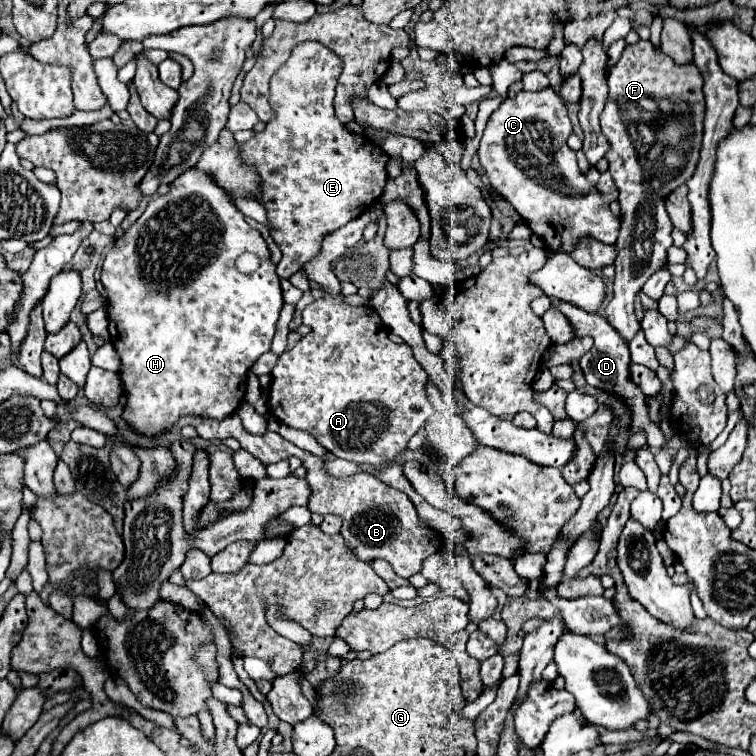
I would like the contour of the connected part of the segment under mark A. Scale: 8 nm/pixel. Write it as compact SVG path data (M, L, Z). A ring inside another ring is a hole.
M382 206L372 214L362 214L342 228L324 236L318 256L304 264L304 272L316 282L324 298L314 300L302 312L304 324L310 326L310 334L296 342L292 350L280 354L274 370L272 370L272 388L268 398L268 410L272 410L274 418L288 424L290 428L310 432L328 452L336 458L344 458L356 464L374 464L380 466L384 462L392 462L402 450L406 450L410 438L418 432L418 428L434 414L434 406L426 394L426 372L414 360L414 354L408 344L394 344L388 338L388 328L384 328L382 320L378 320L378 312L364 306L350 306L340 294L340 280L332 272L332 262L352 248L362 238L362 230L368 222L376 222L384 214Z

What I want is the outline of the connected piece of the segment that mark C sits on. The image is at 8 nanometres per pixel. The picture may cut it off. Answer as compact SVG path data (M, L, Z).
M546 88L546 90L540 90L540 92L526 92L526 90L522 90L522 92L518 92L514 98L506 98L506 100L500 104L500 108L490 116L490 120L488 120L486 128L484 128L482 142L480 142L480 162L482 162L484 170L486 170L488 180L490 180L490 182L494 184L494 188L514 206L514 210L524 218L524 222L530 226L530 230L532 230L536 236L540 236L542 242L546 244L546 248L552 250L552 252L572 252L574 246L578 244L578 240L582 240L582 238L586 238L586 236L590 236L590 238L594 238L594 240L600 240L602 244L614 244L614 242L618 240L618 232L620 232L620 218L612 214L608 202L602 198L602 194L598 192L596 184L594 184L594 182L588 182L586 176L582 174L582 170L578 168L576 152L570 150L568 144L566 144L566 138L568 138L570 134L572 134L572 124L570 124L566 106L562 104L560 96L558 96L552 88Z

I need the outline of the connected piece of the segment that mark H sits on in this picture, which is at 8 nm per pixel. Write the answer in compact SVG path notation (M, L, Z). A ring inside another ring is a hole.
M190 168L182 176L178 176L170 192L166 196L156 196L154 200L148 202L144 214L132 224L114 244L114 248L106 254L104 266L102 266L102 284L108 292L108 318L110 318L110 340L120 356L120 380L124 388L124 412L122 418L132 426L138 434L148 436L148 438L160 438L162 434L170 432L172 426L182 418L182 416L202 416L202 418L212 418L212 420L222 420L238 410L238 406L244 402L246 394L246 372L250 366L256 362L260 354L270 350L272 336L274 336L274 326L280 316L280 308L284 306L282 300L282 290L280 290L280 278L276 274L276 266L270 260L268 246L262 238L262 234L256 228L250 228L238 212L238 208L232 204L228 194L214 184L214 180L198 170Z

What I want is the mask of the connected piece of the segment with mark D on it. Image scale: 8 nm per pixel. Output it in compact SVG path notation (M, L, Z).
M554 302L554 306L560 308L560 312L570 320L570 324L574 326L576 336L592 336L594 338L594 346L592 350L586 352L586 356L580 358L580 368L584 370L584 378L590 386L604 390L608 394L618 396L632 412L632 426L630 426L630 434L638 434L644 432L646 434L646 444L650 448L662 448L664 444L664 436L660 432L660 428L650 420L648 416L648 404L646 404L646 396L644 392L636 386L630 384L630 350L628 350L628 342L622 340L622 336L618 336L618 332L614 332L614 326L602 316L602 318L594 318L594 314L582 312L580 308L576 308L574 304L566 304L566 302Z

